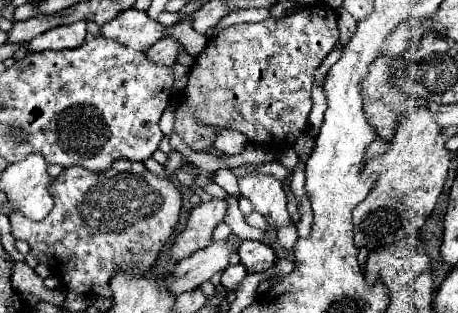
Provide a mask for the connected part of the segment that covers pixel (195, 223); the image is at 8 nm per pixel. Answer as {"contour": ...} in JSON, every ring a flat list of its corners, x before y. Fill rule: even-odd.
{"contour":[[213,199,209,203,199,203,193,207,187,227,183,233,177,235,175,245,169,251,169,257,173,261,181,261,189,255,193,255,197,249,203,249,211,243,211,233,219,221,223,221,227,211,227,201]]}

